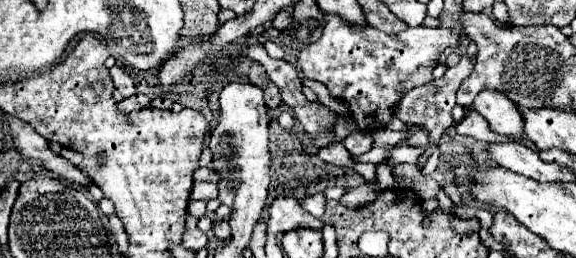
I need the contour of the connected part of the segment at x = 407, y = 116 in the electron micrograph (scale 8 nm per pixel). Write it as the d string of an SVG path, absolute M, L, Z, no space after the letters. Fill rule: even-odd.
M463 56L461 62L455 68L447 68L447 72L445 72L445 76L441 80L433 80L431 84L417 86L411 92L407 92L403 96L403 100L399 102L399 106L395 110L395 116L399 120L403 120L403 122L419 122L419 124L427 126L429 132L431 132L431 144L439 144L441 134L447 128L451 128L451 124L453 124L451 110L455 106L455 94L457 94L461 82L469 76L471 70L473 70L473 60L469 60L467 56Z

